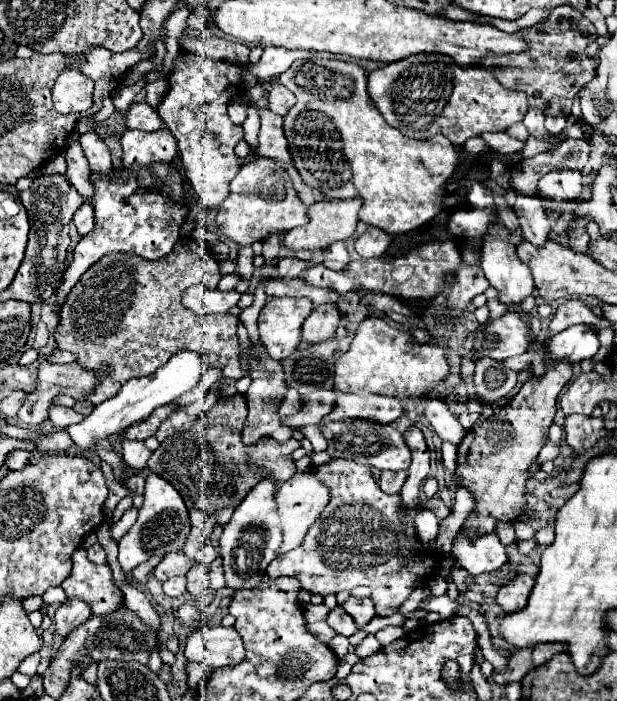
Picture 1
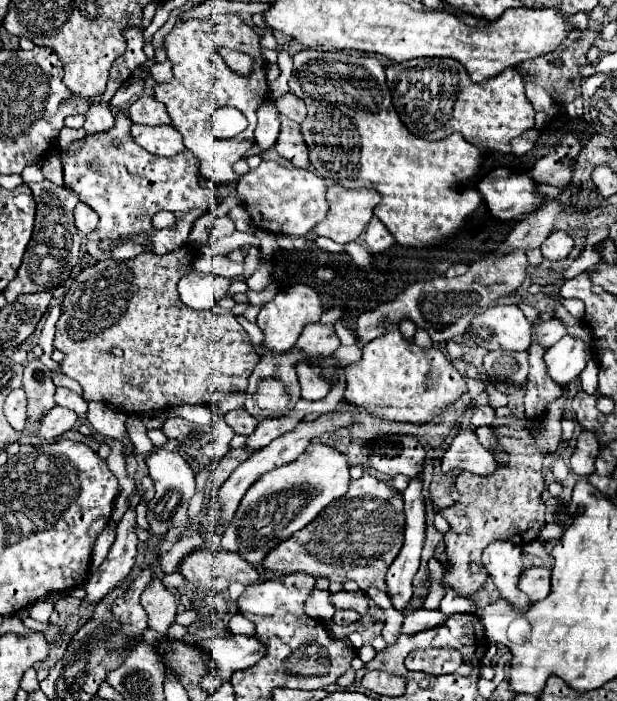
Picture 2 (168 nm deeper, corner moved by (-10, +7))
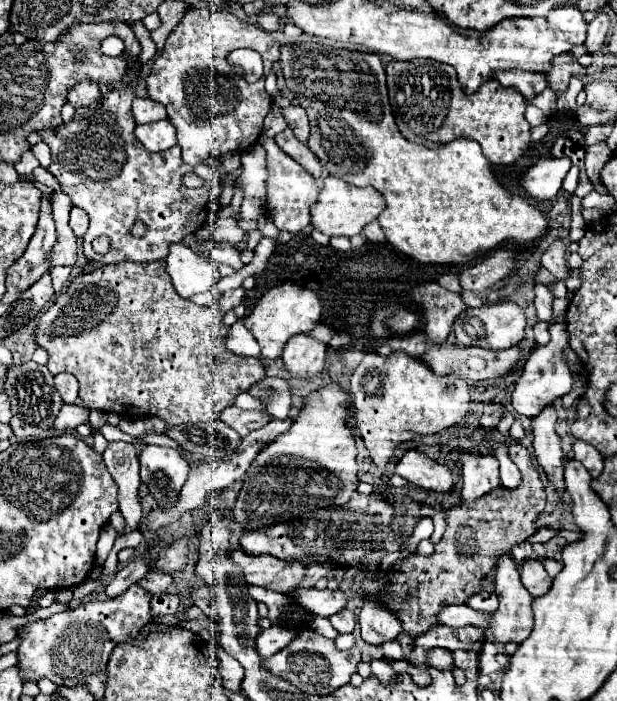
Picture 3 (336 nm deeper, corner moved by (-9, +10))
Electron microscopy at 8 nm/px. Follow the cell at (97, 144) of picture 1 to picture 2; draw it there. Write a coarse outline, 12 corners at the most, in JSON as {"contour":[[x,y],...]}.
{"contour":[[92,103],[86,111],[86,133],[98,133],[114,125],[106,103]]}

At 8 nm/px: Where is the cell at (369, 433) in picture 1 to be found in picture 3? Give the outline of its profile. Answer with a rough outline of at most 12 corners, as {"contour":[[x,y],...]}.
{"contour":[[411,448],[395,474],[411,484],[449,492],[451,470]]}

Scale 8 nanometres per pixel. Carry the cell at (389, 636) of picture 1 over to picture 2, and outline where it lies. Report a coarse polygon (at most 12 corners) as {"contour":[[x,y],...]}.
{"contour":[[416,609],[406,615],[402,633],[414,635],[444,625],[444,613]]}

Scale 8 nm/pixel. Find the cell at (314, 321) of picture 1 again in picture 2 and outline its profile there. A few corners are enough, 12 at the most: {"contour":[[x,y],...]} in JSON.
{"contour":[[306,325],[296,347],[306,359],[330,357],[340,341],[330,325]]}

